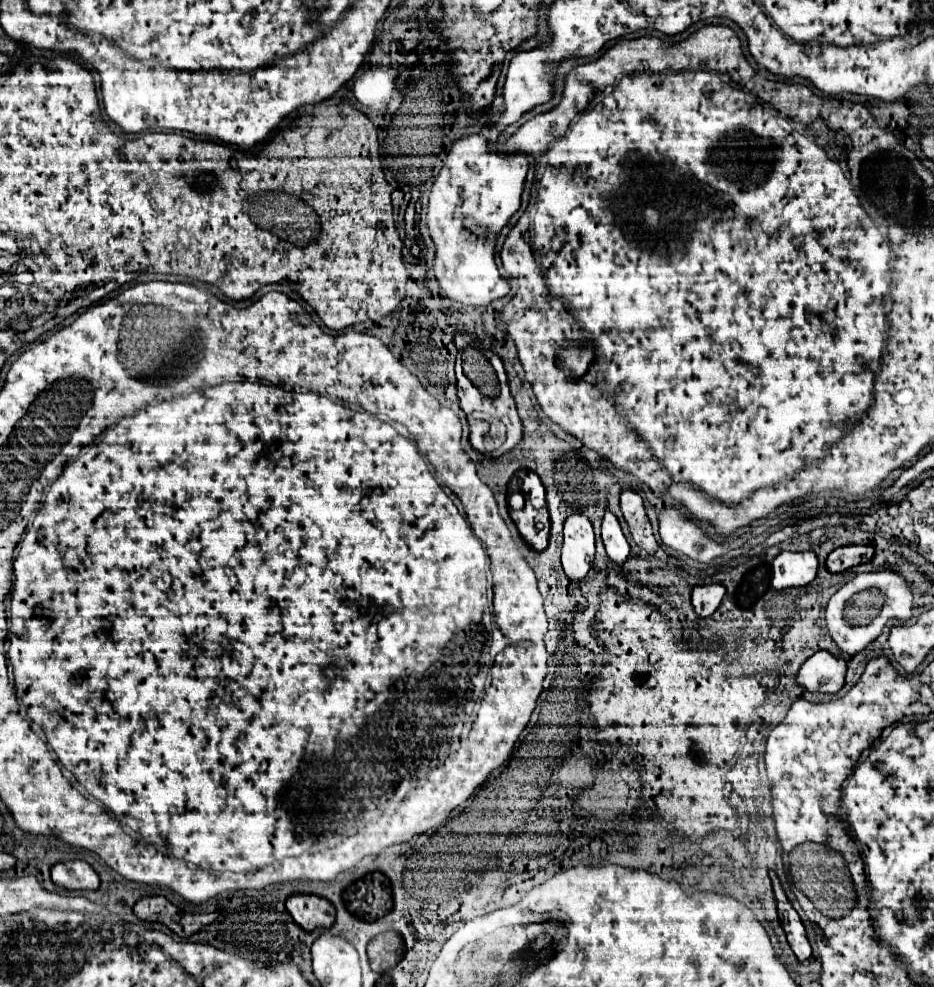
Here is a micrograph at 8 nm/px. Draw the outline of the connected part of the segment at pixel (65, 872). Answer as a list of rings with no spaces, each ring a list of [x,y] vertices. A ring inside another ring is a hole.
[[[68,860],[52,866],[52,880],[56,886],[68,890],[96,890],[100,886],[98,874],[84,860]]]

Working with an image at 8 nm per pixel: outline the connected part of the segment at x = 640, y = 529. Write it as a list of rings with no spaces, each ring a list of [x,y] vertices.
[[[624,490],[622,496],[620,496],[620,506],[622,506],[624,518],[626,518],[626,524],[630,528],[630,534],[634,538],[634,542],[640,548],[644,548],[646,552],[654,554],[658,542],[652,534],[652,526],[650,526],[650,520],[646,516],[644,502],[642,502],[640,494],[634,492],[634,490]]]

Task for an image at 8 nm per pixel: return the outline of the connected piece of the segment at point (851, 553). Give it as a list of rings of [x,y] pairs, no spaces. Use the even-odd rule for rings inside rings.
[[[840,546],[834,552],[830,552],[826,560],[826,568],[830,572],[844,572],[856,564],[864,562],[864,550],[858,546]]]

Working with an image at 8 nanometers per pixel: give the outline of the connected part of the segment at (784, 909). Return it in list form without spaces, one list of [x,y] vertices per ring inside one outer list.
[[[770,872],[770,878],[772,878],[772,886],[774,886],[774,894],[776,894],[776,902],[778,902],[778,916],[780,916],[780,924],[786,932],[786,938],[796,954],[796,958],[802,962],[802,960],[808,960],[812,956],[812,946],[808,942],[808,936],[806,936],[806,930],[804,930],[804,924],[798,916],[798,912],[792,908],[792,904],[788,902],[782,886],[780,886],[780,880],[774,872]]]

